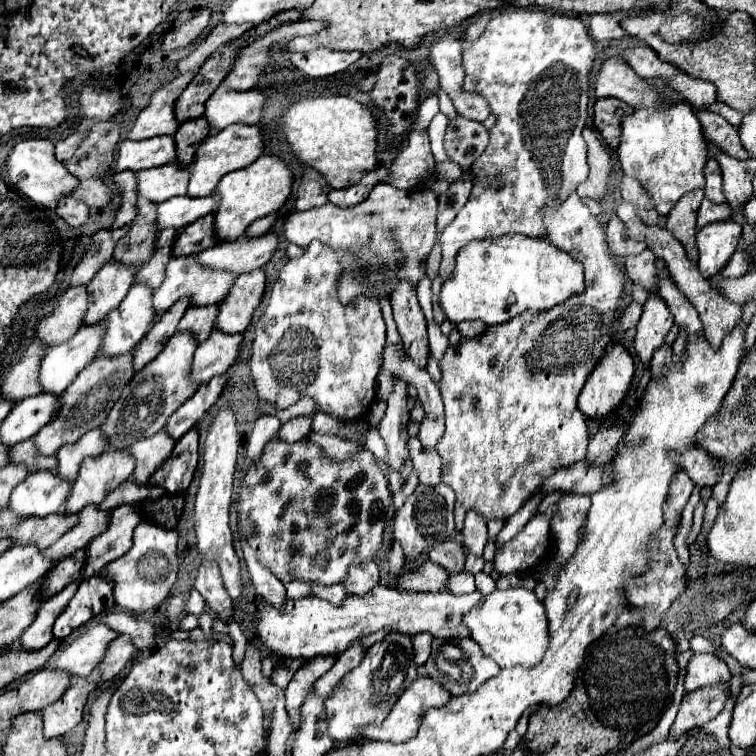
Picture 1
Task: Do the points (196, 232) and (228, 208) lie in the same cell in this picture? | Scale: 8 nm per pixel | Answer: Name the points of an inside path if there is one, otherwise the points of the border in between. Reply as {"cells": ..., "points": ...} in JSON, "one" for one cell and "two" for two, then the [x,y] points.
{"cells":"two","points":[[213,213],[213,233],[216,235],[217,241],[219,242]]}

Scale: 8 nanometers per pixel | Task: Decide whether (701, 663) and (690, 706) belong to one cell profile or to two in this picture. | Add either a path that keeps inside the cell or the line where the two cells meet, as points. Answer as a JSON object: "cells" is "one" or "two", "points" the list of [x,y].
{"cells":"two","points":[[686,694],[692,693],[693,691],[697,691],[697,689],[701,689],[703,687],[712,686],[714,684],[726,684],[733,676]]}

